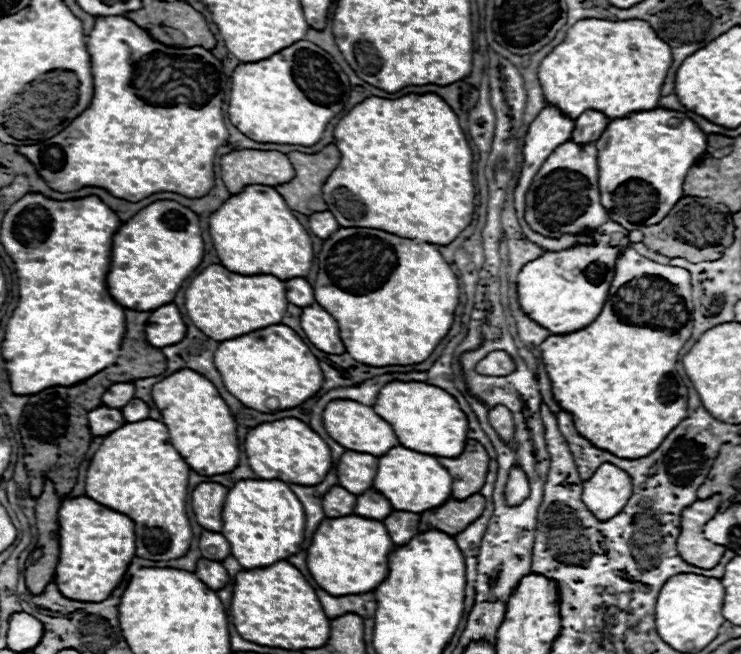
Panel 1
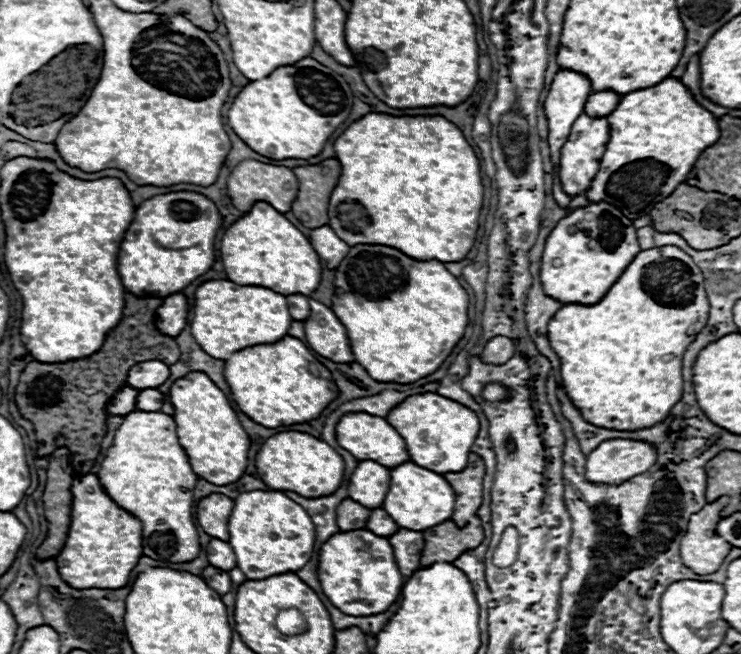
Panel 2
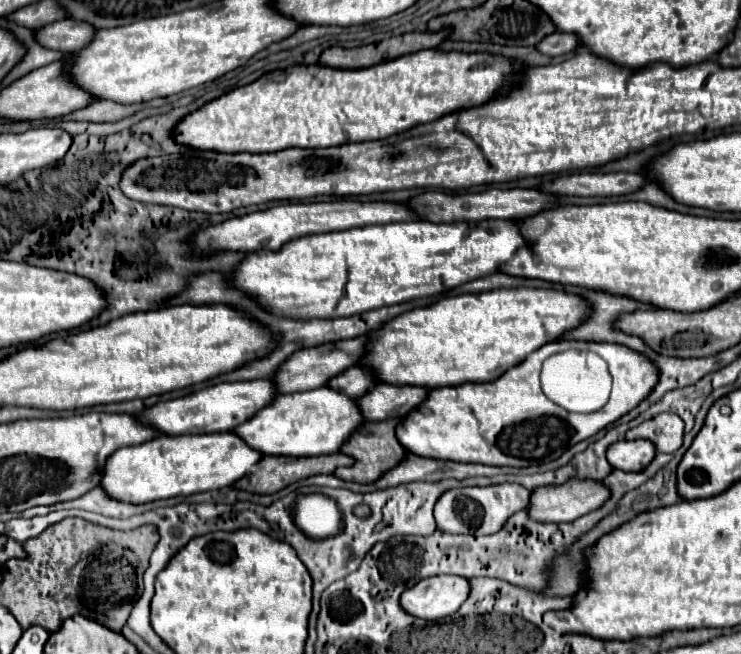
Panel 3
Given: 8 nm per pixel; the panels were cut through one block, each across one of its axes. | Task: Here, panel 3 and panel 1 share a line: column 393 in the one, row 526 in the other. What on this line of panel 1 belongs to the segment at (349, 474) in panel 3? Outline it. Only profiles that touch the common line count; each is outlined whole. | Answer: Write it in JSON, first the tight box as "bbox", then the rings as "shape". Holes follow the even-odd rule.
{"bbox":[420,494,486,536],"shape":[[[480,494],[462,502],[448,500],[444,508],[434,508],[432,512],[424,512],[424,516],[420,516],[420,532],[424,532],[426,528],[434,528],[444,534],[456,536],[464,528],[468,528],[468,524],[472,524],[476,518],[482,516],[484,502],[486,502],[484,496]]]}

